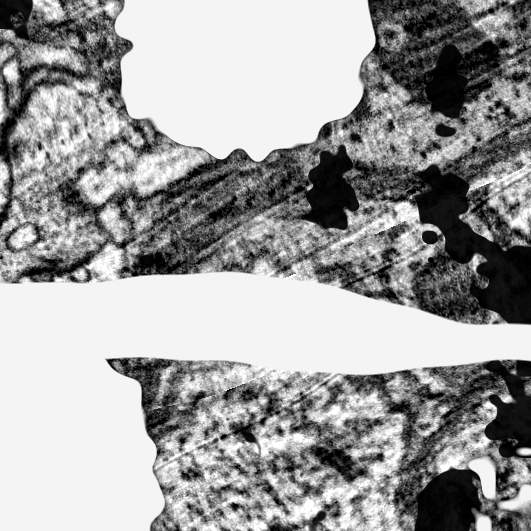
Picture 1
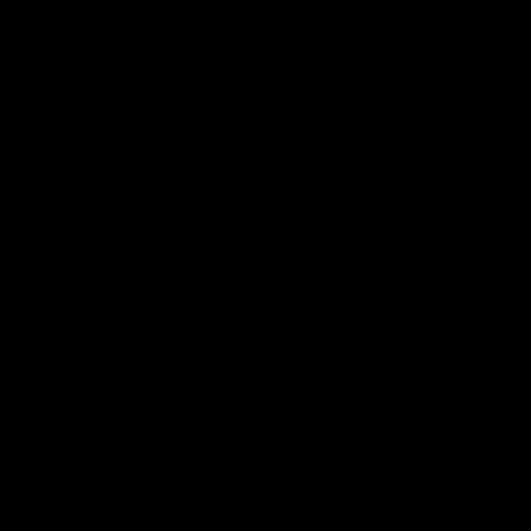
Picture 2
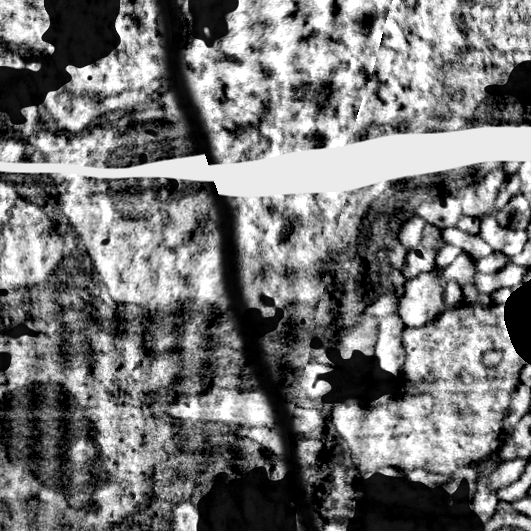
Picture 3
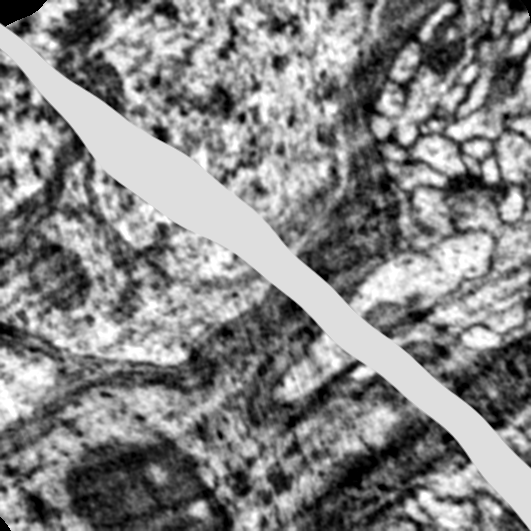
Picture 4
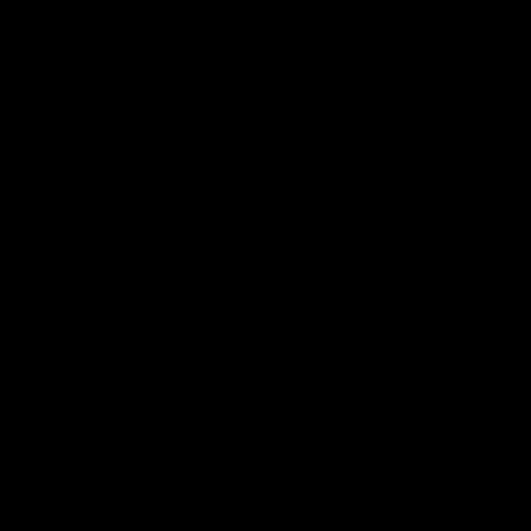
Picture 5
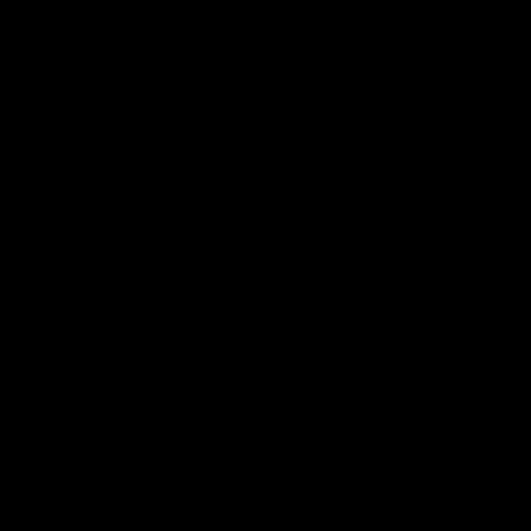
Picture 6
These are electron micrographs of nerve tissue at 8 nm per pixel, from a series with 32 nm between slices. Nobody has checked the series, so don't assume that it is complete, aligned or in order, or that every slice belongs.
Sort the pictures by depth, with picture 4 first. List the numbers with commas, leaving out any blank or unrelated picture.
4, 1, 3

